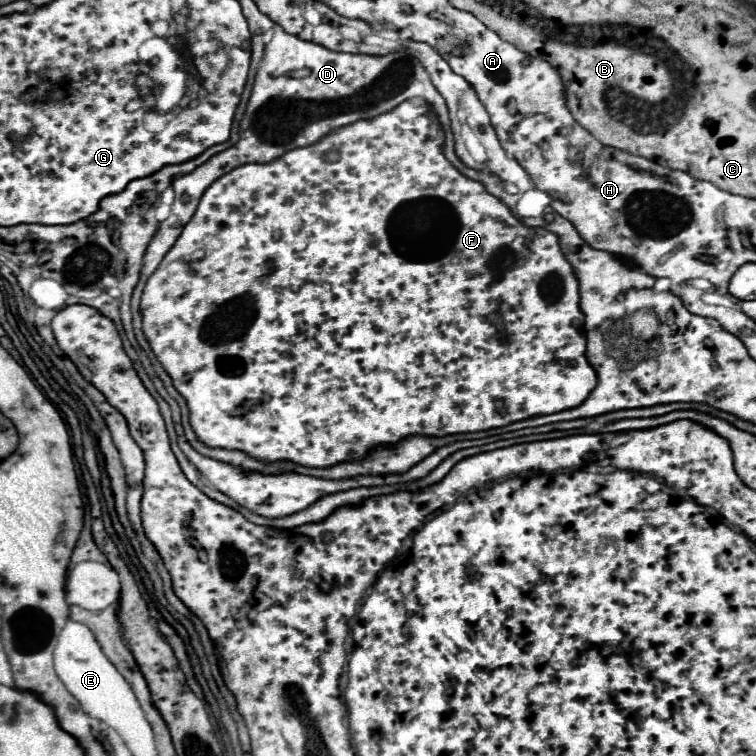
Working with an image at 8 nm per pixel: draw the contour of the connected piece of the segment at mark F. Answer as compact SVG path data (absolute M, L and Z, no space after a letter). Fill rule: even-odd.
M405 102L405 104L399 104L395 110L391 110L387 114L381 114L381 116L377 116L373 120L361 120L361 122L355 122L351 126L339 128L337 132L325 136L317 144L311 144L307 148L295 148L295 150L283 154L281 158L277 158L277 160L273 160L269 164L245 164L245 166L239 166L239 168L227 172L225 176L221 176L219 180L215 180L205 190L201 202L197 206L197 216L193 216L183 226L181 236L177 238L173 248L165 254L165 258L161 260L155 274L147 280L147 286L145 286L143 296L141 296L143 332L145 332L147 340L149 340L155 356L159 358L163 368L173 378L173 386L179 390L181 396L185 396L185 400L189 404L189 412L191 412L193 430L197 432L197 438L203 444L215 446L215 448L241 448L243 452L249 452L249 456L259 458L259 460L269 460L269 462L273 462L273 460L291 460L291 462L297 462L297 464L303 464L303 466L325 468L325 466L333 466L333 464L339 464L339 462L345 462L345 460L361 460L377 444L395 444L397 440L401 440L405 436L415 436L415 434L421 434L421 436L447 436L447 434L479 432L489 430L489 428L499 428L499 426L507 426L511 422L525 420L525 418L531 418L531 416L553 414L553 412L559 412L559 410L575 408L589 396L589 392L597 384L597 374L595 374L595 370L589 366L589 362L585 358L585 330L583 330L583 312L579 308L577 278L575 278L575 274L571 270L571 264L561 254L557 236L551 234L545 228L527 228L525 224L521 224L501 200L497 200L495 196L491 196L483 188L481 182L473 182L473 180L461 176L447 162L441 148L443 148L443 130L439 126L437 116L431 112L431 108L429 106L413 106L411 102ZM169 260L183 260L183 268L181 270L169 270L169 266L167 266Z

